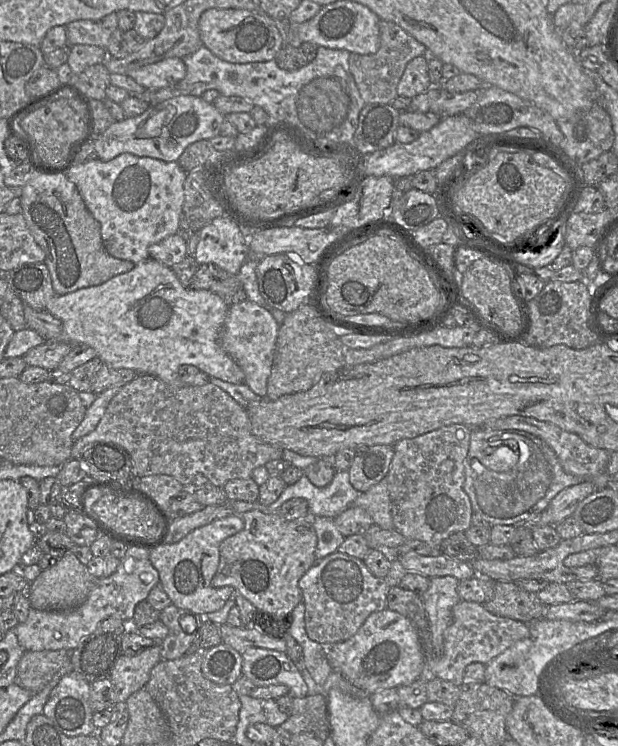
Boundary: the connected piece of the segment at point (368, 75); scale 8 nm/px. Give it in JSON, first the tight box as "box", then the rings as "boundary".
{"box":[348,19,429,104],"boundary":[[[380,19],[379,34],[380,47],[376,53],[351,53],[348,59],[349,70],[366,104],[391,104],[398,96],[397,86],[408,62],[418,56],[429,56],[424,44],[394,22]]]}

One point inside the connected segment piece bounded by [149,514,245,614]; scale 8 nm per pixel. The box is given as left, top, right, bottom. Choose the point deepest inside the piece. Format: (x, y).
(186, 568)

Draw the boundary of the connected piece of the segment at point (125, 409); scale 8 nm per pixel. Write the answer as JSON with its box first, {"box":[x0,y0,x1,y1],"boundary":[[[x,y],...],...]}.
{"box":[71,374,284,488],"boundary":[[[138,374],[120,388],[96,428],[74,441],[71,459],[80,460],[85,447],[98,442],[114,443],[123,447],[130,455],[139,478],[157,474],[170,475],[183,487],[194,487],[194,477],[201,473],[213,485],[224,488],[229,480],[250,478],[255,468],[271,460],[282,459],[284,450],[254,435],[246,408],[215,384],[208,382],[204,385],[172,388],[159,378],[147,374]]]}

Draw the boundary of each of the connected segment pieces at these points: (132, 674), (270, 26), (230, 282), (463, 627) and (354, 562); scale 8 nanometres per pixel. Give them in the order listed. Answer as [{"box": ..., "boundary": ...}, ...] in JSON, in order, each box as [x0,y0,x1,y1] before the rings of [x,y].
[{"box":[109,645,161,705],"boundary":[[[154,645],[134,656],[121,654],[118,657],[109,675],[115,691],[115,705],[125,702],[130,695],[144,688],[151,669],[161,660],[161,651],[161,645]]]},{"box":[198,9,285,63],"boundary":[[[208,9],[201,14],[198,29],[203,45],[215,56],[230,63],[270,61],[285,45],[284,25],[268,15],[246,9]]]},{"box":[190,263,247,306],"boundary":[[[212,263],[199,265],[190,288],[209,290],[221,297],[228,306],[247,299],[238,274],[231,274]]]},{"box":[424,601,530,686],"boundary":[[[460,601],[452,611],[452,622],[445,631],[443,653],[426,656],[424,676],[450,681],[457,686],[465,683],[465,668],[475,662],[487,665],[516,642],[530,635],[530,625],[522,621],[490,613],[483,604]]]},{"box":[299,552,390,646],"boundary":[[[334,552],[316,561],[299,580],[305,605],[305,629],[308,637],[324,646],[354,636],[373,612],[387,608],[390,586],[373,575],[363,560]]]}]

